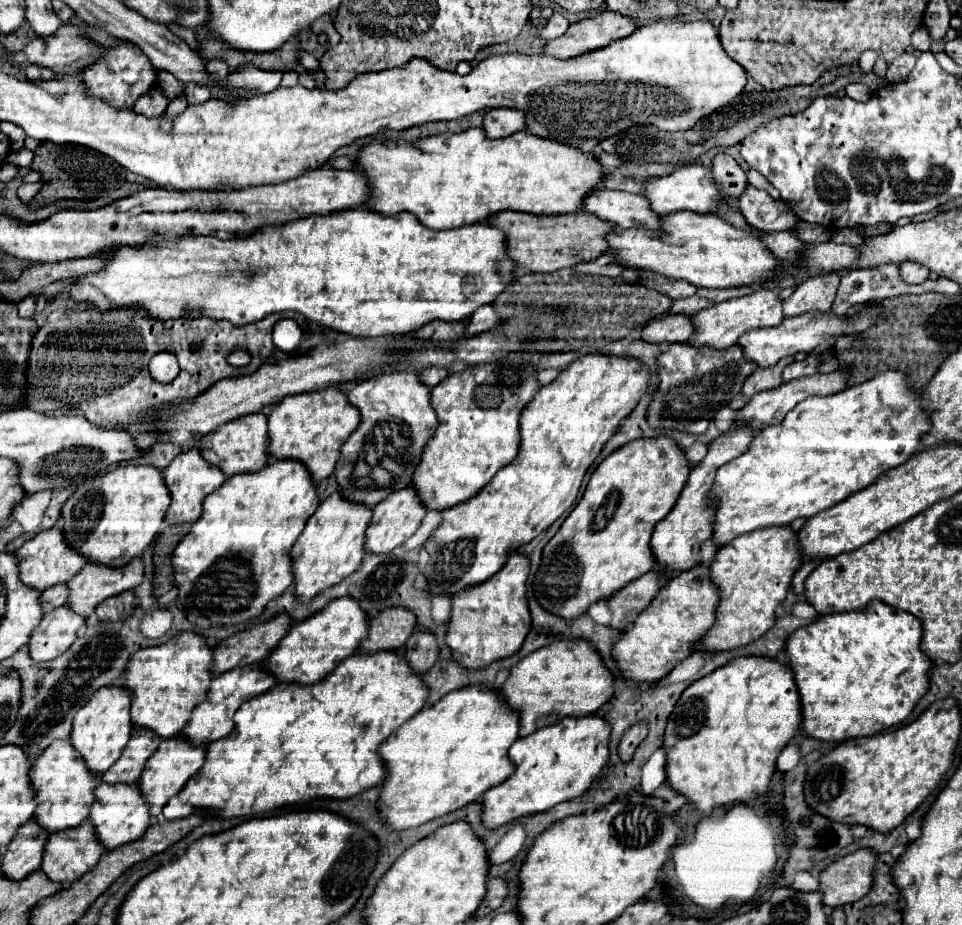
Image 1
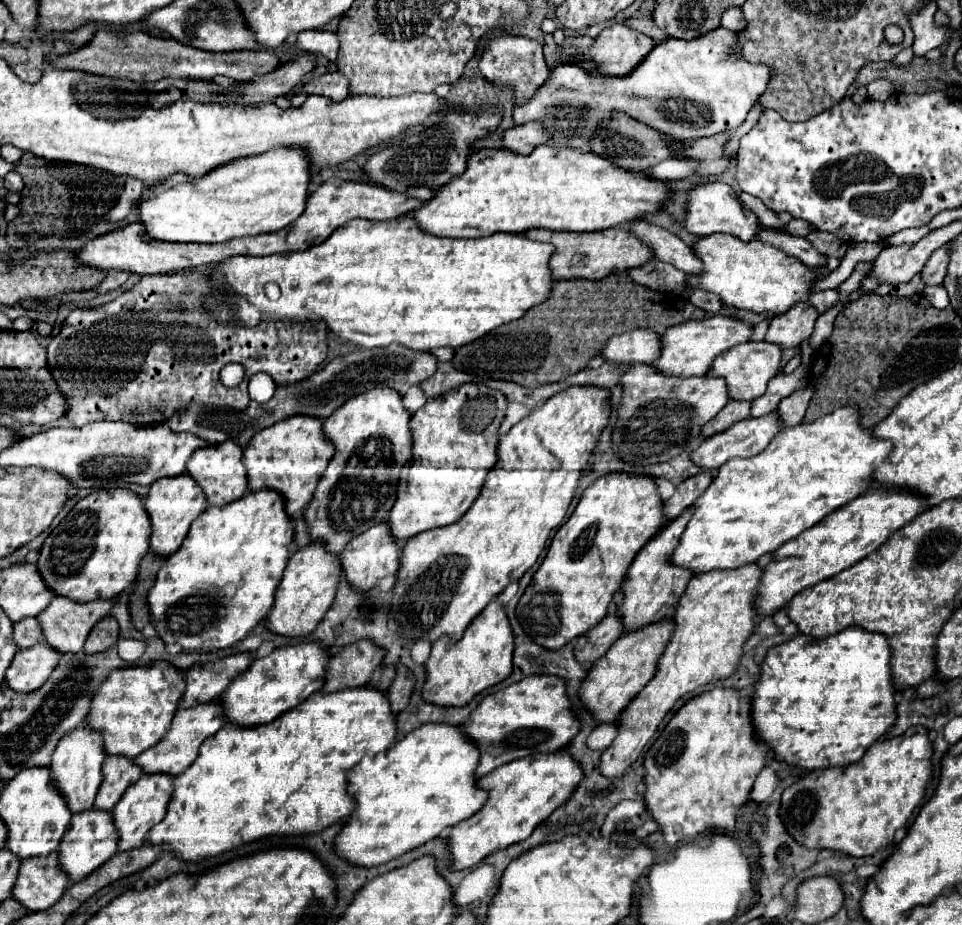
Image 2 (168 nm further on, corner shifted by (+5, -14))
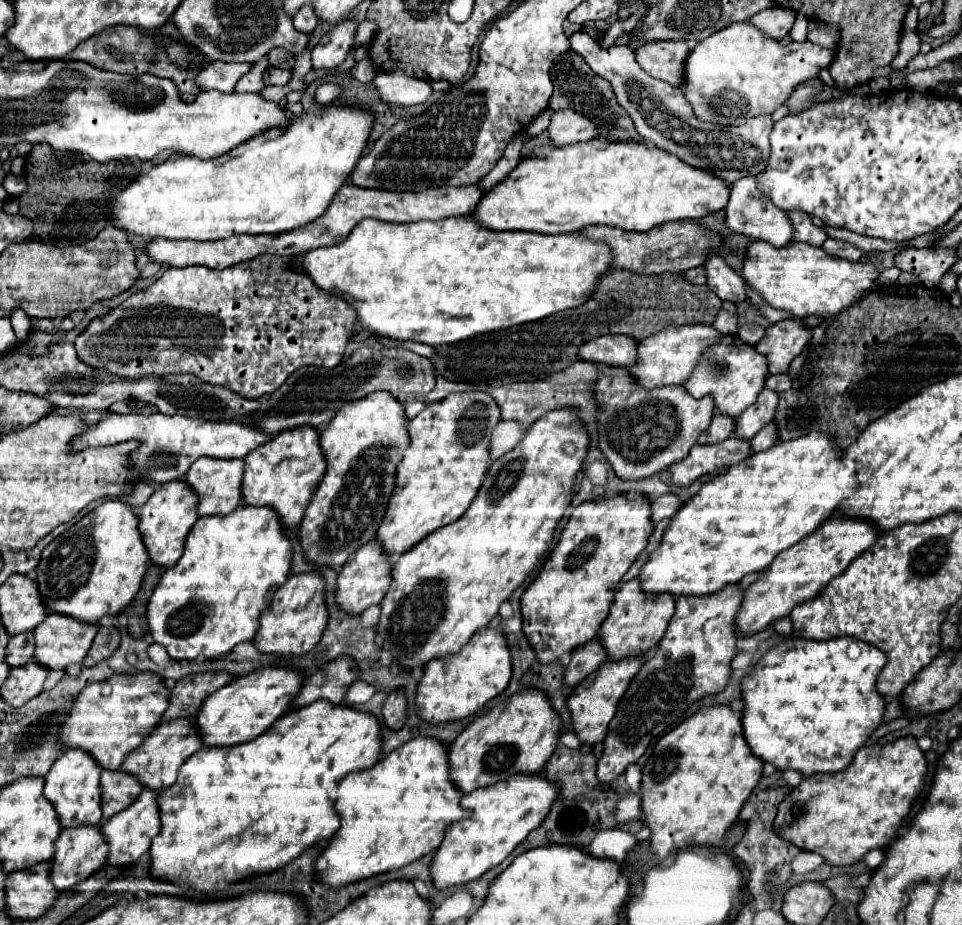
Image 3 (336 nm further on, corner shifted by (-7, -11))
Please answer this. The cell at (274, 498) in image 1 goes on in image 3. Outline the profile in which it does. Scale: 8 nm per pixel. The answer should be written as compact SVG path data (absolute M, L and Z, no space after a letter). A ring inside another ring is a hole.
M240 504L240 508L236 508L232 514L200 518L186 536L182 558L174 568L162 574L148 600L146 618L154 642L164 646L168 656L176 662L192 662L198 656L216 658L228 654L236 644L250 642L258 630L260 614L268 608L274 592L290 574L290 560L292 546L272 508Z

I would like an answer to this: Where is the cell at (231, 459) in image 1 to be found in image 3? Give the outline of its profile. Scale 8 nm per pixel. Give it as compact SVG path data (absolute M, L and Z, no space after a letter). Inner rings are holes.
M200 458L186 474L186 484L198 496L198 516L218 516L228 514L242 502L242 474L244 474L244 460L212 460Z

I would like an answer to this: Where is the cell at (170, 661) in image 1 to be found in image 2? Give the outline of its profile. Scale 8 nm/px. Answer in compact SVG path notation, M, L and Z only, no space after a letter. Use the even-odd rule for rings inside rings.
M166 661L116 669L108 675L104 685L94 695L88 713L88 725L102 731L104 745L110 755L138 757L166 735L174 713L180 707L184 687L184 671Z

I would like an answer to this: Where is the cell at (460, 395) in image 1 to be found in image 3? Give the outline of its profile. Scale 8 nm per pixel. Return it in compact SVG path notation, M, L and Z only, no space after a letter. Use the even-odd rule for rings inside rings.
M486 392L450 394L440 402L430 402L408 422L410 446L396 468L396 492L388 502L388 512L376 530L376 542L386 556L398 556L416 546L434 530L456 522L486 476L490 462L490 434L500 422L500 408Z

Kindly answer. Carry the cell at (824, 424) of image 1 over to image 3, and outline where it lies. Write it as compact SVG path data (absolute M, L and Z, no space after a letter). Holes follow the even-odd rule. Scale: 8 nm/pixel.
M812 432L796 440L774 444L772 448L730 466L724 474L706 482L672 516L658 548L648 554L648 560L638 574L642 590L650 596L708 596L720 592L728 584L738 584L746 574L764 570L778 552L812 534L824 520L832 516L844 498L856 492L856 472L848 470L840 456L842 450L828 434Z

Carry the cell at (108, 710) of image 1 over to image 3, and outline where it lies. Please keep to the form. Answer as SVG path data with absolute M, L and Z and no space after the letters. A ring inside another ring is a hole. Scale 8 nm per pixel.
M66 750L50 768L44 780L44 796L52 802L58 812L58 822L62 828L78 826L98 826L102 824L100 810L100 766L86 752Z

